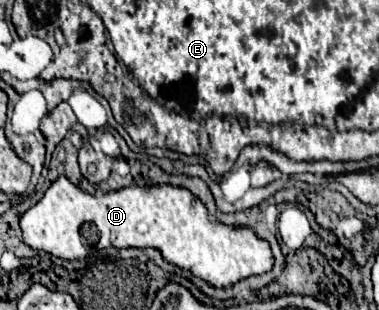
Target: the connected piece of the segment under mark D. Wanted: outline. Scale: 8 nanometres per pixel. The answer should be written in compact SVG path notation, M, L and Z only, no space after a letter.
M60 175L44 193L44 197L32 205L22 217L20 227L24 233L24 243L42 249L50 255L62 259L82 259L88 255L88 247L94 245L94 231L98 235L96 247L156 247L162 251L162 257L168 263L174 263L182 269L190 269L192 275L202 277L214 287L228 287L236 281L268 273L274 267L274 255L270 243L260 239L250 227L232 227L220 221L210 219L206 205L192 195L186 187L174 187L170 183L156 183L156 185L136 185L136 187L122 187L118 191L90 195L88 191L74 185L66 175Z

